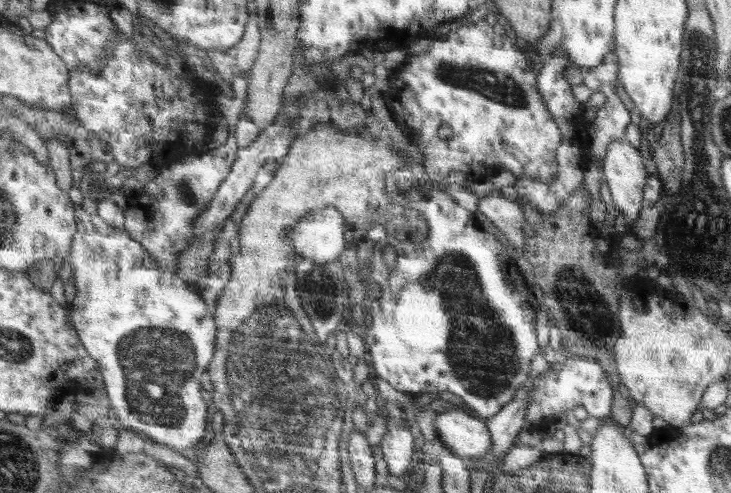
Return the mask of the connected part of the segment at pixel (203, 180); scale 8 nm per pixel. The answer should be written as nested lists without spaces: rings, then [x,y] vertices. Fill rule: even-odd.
[[[234,134],[228,135],[228,158],[226,158],[226,150],[202,150],[202,152],[183,157],[181,160],[173,162],[170,168],[164,168],[161,173],[151,182],[144,185],[142,190],[136,192],[127,199],[124,205],[126,208],[126,230],[137,242],[142,243],[157,259],[160,268],[174,272],[177,256],[183,251],[195,237],[196,223],[199,216],[211,206],[215,200],[219,188],[227,181],[238,159],[238,141],[234,140]]]

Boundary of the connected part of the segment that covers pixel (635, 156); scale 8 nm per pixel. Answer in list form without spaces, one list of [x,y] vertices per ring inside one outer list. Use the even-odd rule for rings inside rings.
[[[624,139],[608,145],[604,156],[604,179],[614,205],[622,210],[621,216],[628,226],[638,220],[642,208],[642,190],[646,190],[648,174],[640,152]]]

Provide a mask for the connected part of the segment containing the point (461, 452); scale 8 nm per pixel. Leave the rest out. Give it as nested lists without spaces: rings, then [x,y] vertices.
[[[450,409],[437,412],[433,421],[438,441],[456,456],[477,457],[495,446],[487,422],[478,416],[474,418],[473,413]]]

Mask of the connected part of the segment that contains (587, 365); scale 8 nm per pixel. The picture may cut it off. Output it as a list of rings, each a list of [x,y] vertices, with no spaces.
[[[576,355],[567,358],[560,367],[558,374],[552,374],[552,370],[540,373],[533,393],[529,396],[525,420],[529,428],[540,432],[555,422],[554,415],[574,410],[580,405],[589,416],[604,418],[611,414],[611,402],[613,390],[608,375],[602,370],[599,362],[586,355]]]

